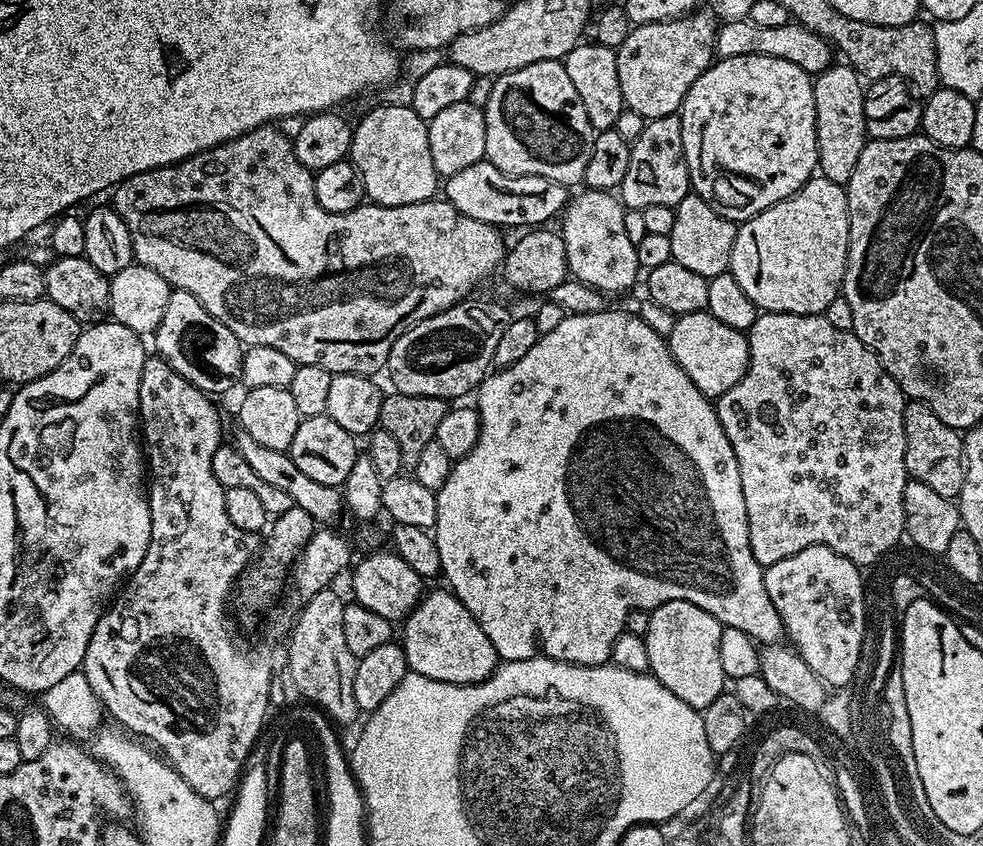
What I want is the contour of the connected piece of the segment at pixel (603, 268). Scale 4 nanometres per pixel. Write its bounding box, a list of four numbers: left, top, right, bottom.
[558,190,642,294]

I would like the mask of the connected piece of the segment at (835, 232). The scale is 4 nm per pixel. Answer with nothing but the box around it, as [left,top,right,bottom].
[728,174,848,316]

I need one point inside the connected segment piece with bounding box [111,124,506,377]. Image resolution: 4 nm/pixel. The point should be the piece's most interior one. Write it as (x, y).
(239, 226)

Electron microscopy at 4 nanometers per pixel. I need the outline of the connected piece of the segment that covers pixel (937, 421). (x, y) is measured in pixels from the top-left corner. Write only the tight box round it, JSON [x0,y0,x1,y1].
[904,400,964,501]

